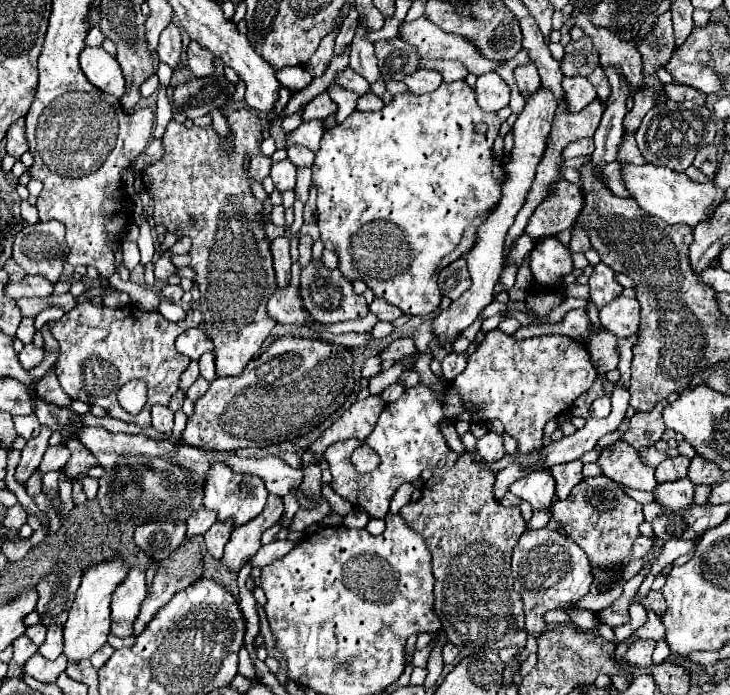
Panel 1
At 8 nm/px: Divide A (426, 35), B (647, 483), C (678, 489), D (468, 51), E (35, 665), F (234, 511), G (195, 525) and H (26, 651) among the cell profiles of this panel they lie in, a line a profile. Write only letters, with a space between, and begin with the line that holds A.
A D
B
C
E
F
G
H

